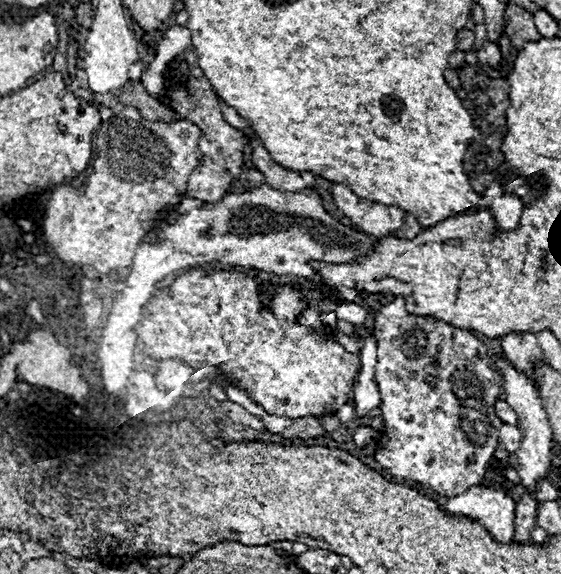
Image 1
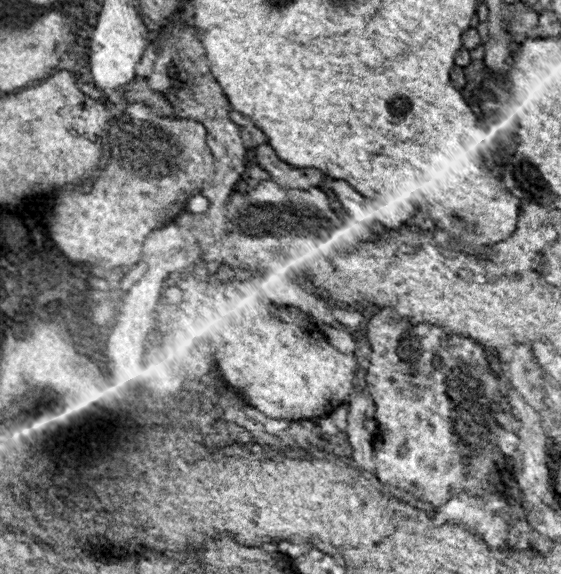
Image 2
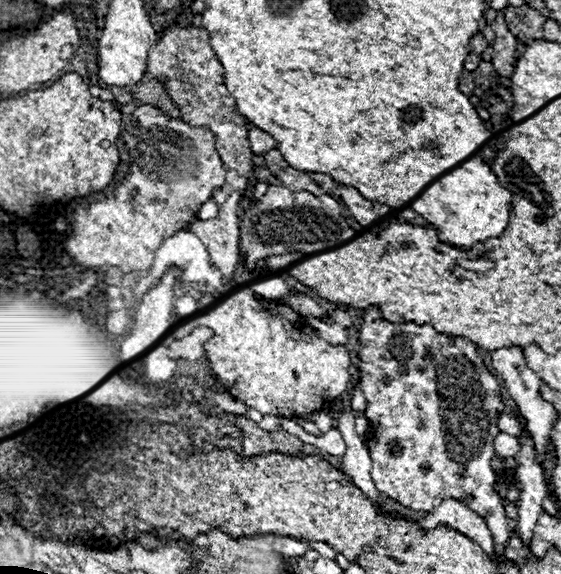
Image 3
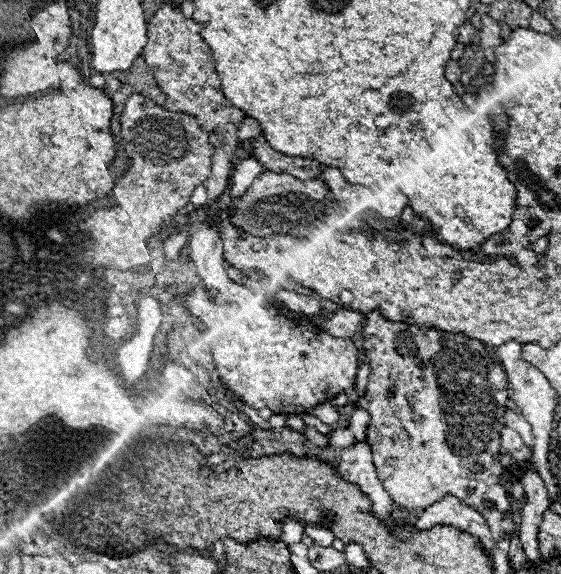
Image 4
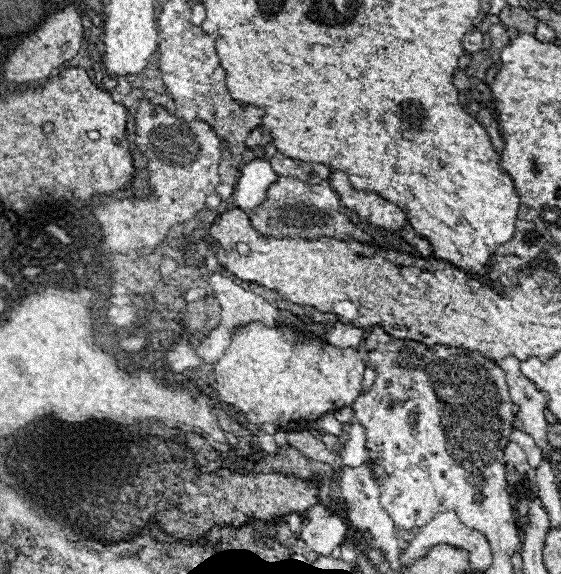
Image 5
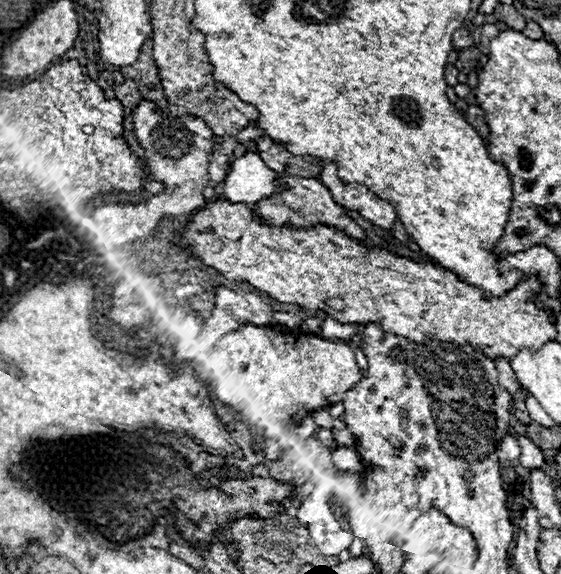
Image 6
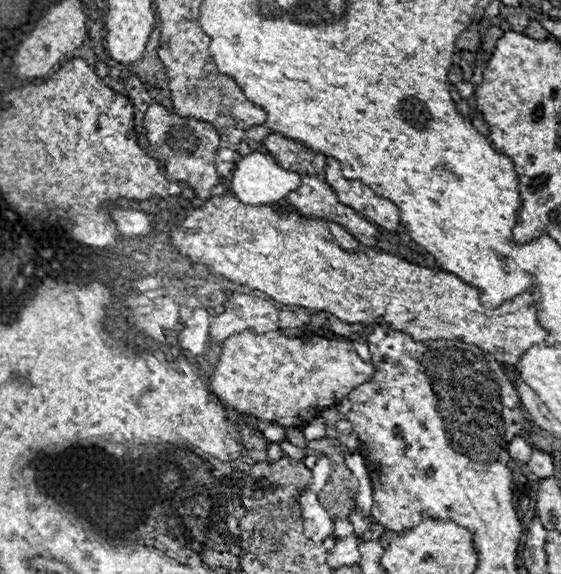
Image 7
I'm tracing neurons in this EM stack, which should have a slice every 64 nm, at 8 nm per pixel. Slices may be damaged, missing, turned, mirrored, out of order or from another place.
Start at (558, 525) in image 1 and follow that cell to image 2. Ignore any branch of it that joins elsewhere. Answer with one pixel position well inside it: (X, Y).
(552, 524)

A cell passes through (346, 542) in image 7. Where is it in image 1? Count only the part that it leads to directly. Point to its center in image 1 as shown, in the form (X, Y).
(322, 564)

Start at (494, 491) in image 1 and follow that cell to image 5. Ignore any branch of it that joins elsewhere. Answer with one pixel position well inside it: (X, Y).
(446, 528)

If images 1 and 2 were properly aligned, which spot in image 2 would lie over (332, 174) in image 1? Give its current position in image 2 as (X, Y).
(337, 172)

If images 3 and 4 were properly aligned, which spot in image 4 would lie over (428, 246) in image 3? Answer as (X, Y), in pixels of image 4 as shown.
(432, 242)

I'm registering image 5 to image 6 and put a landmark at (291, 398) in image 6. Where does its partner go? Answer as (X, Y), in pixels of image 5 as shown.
(300, 403)

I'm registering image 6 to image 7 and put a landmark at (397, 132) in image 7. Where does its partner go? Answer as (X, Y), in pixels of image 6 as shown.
(392, 133)

